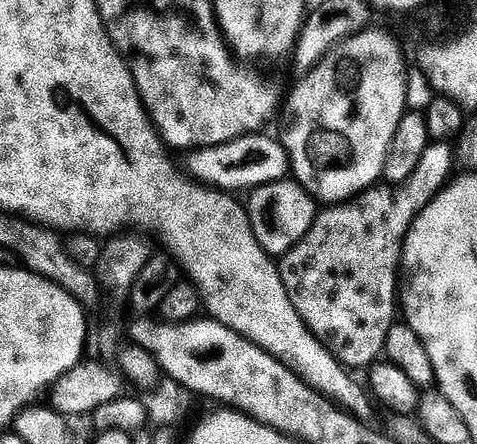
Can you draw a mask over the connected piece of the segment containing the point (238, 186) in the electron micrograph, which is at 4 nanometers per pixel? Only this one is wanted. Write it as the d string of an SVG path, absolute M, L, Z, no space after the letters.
M266 133L242 135L227 143L219 143L217 147L195 150L191 155L194 156L190 159L189 174L197 182L226 193L246 193L255 187L283 182L290 170L290 158L286 156L286 148L277 138L269 139Z

